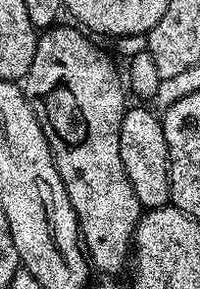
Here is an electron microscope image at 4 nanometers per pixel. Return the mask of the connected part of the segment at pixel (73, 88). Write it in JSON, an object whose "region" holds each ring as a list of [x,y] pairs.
{"region":[[[63,24],[38,34],[33,63],[21,80],[21,88],[41,123],[41,131],[45,131],[92,270],[119,273],[124,268],[124,272],[141,216],[137,191],[129,183],[119,154],[121,119],[129,105],[123,98],[125,81],[82,28],[70,29]]]}

